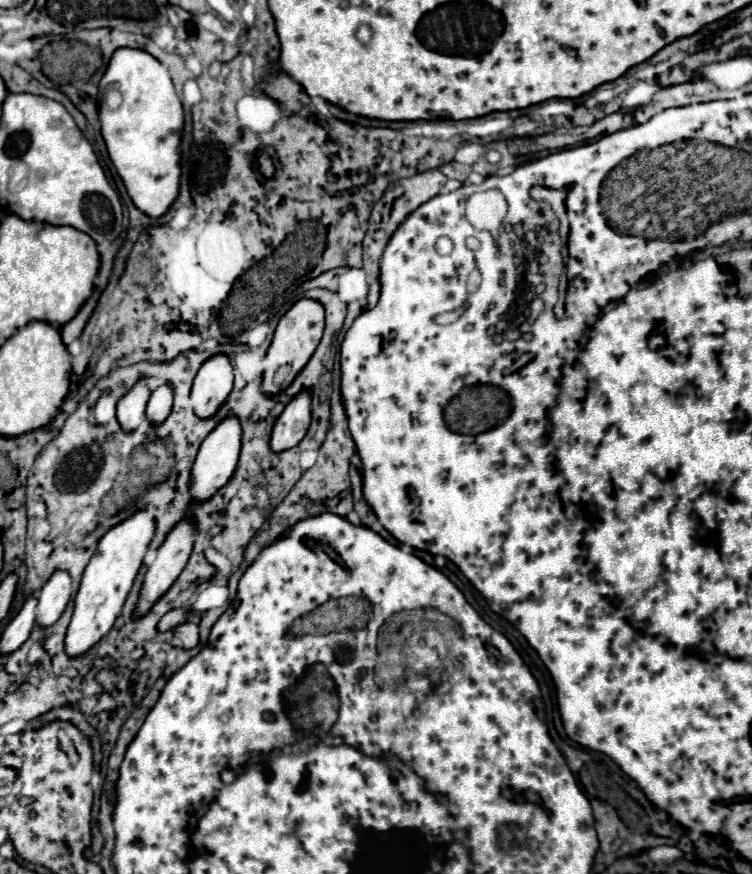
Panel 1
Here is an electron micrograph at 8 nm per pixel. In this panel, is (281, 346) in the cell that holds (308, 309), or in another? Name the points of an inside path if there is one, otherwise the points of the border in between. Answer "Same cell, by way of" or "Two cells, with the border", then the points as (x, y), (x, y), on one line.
Same cell, by way of (297, 329)

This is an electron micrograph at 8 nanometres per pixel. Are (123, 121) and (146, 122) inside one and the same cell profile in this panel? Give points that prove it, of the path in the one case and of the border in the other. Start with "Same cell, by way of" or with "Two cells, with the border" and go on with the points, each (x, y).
Same cell, by way of (136, 117)

